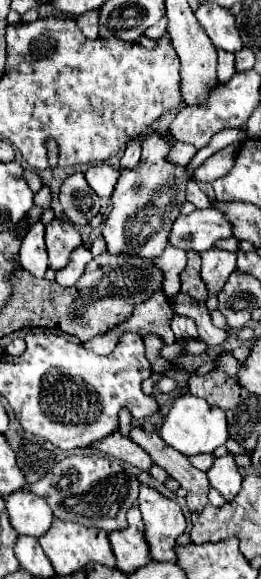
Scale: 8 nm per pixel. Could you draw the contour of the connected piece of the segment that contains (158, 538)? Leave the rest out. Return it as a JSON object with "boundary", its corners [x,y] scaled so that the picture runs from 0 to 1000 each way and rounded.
{"boundary":[[[536,836],[529,877],[559,905],[559,933],[590,967],[674,967],[674,929],[713,915],[713,895],[697,877],[598,850],[575,839]]]}

